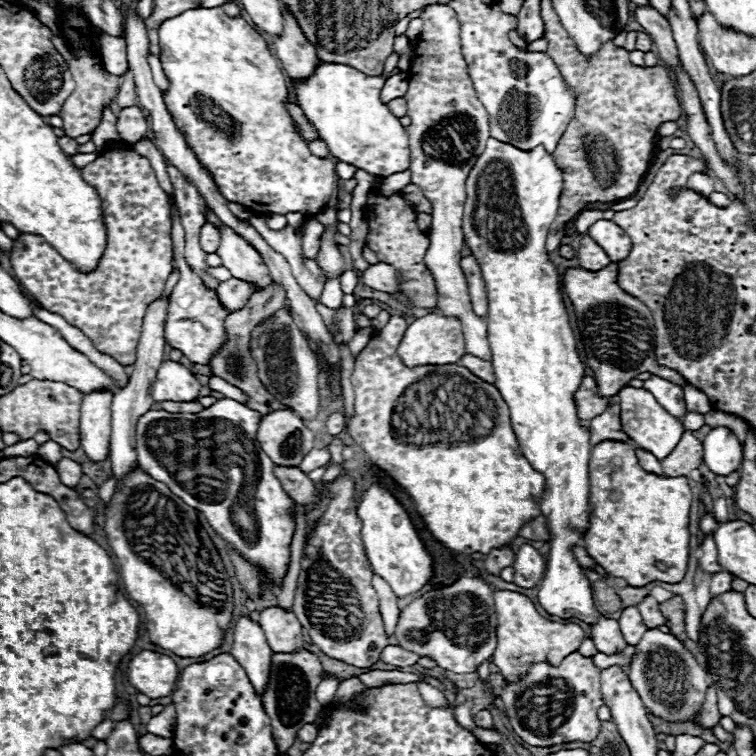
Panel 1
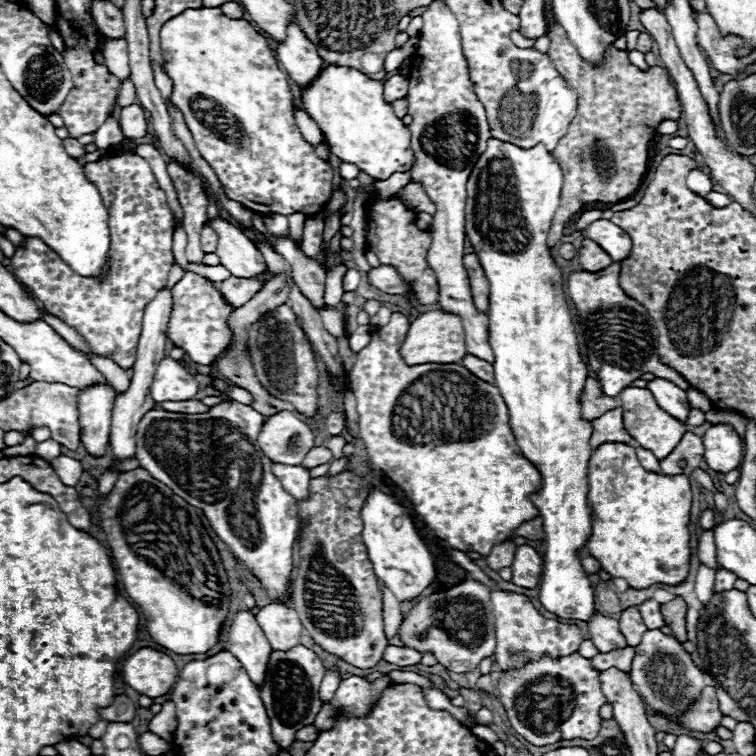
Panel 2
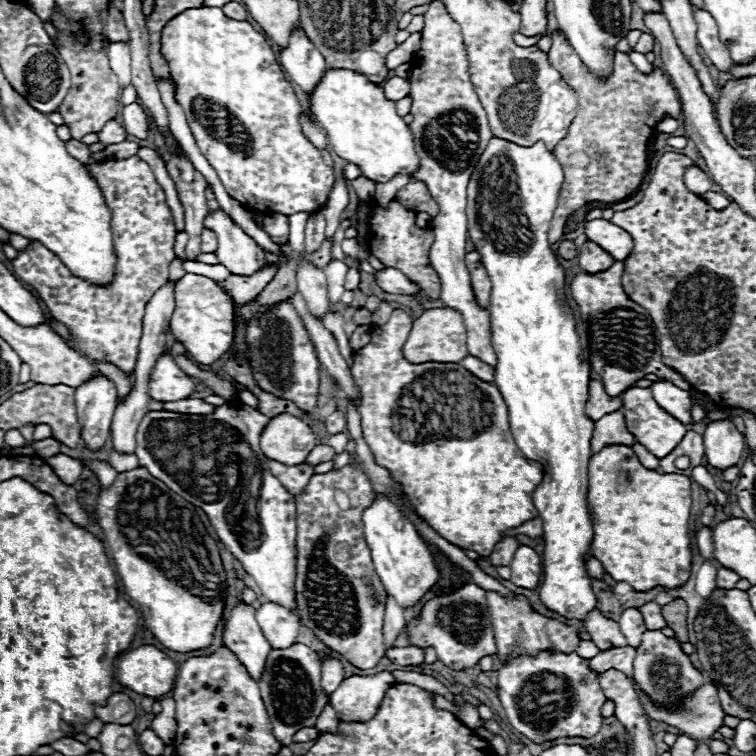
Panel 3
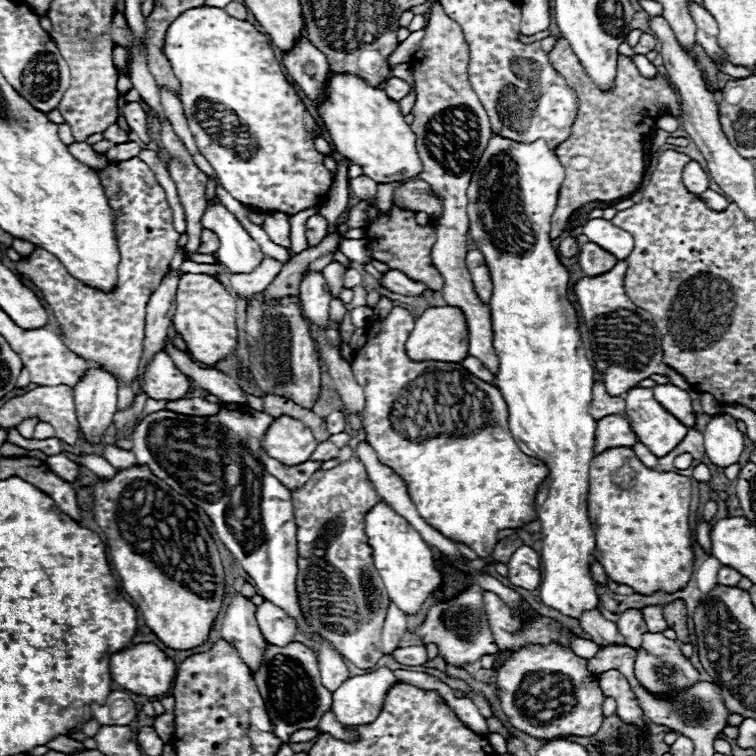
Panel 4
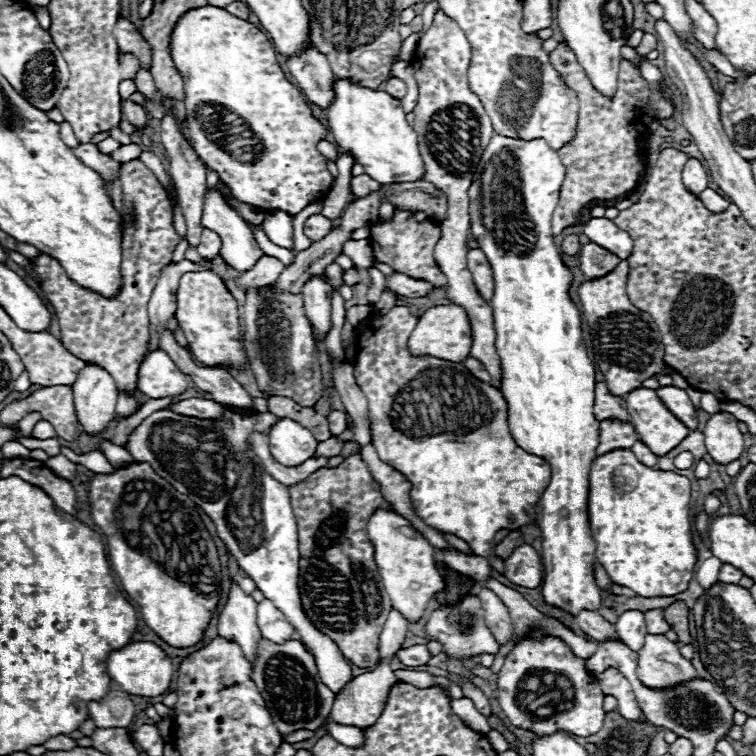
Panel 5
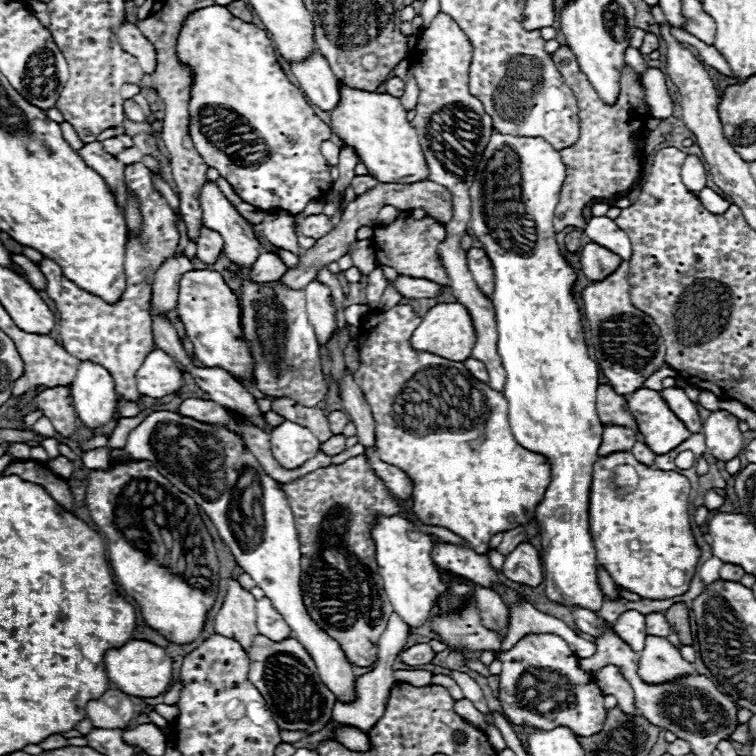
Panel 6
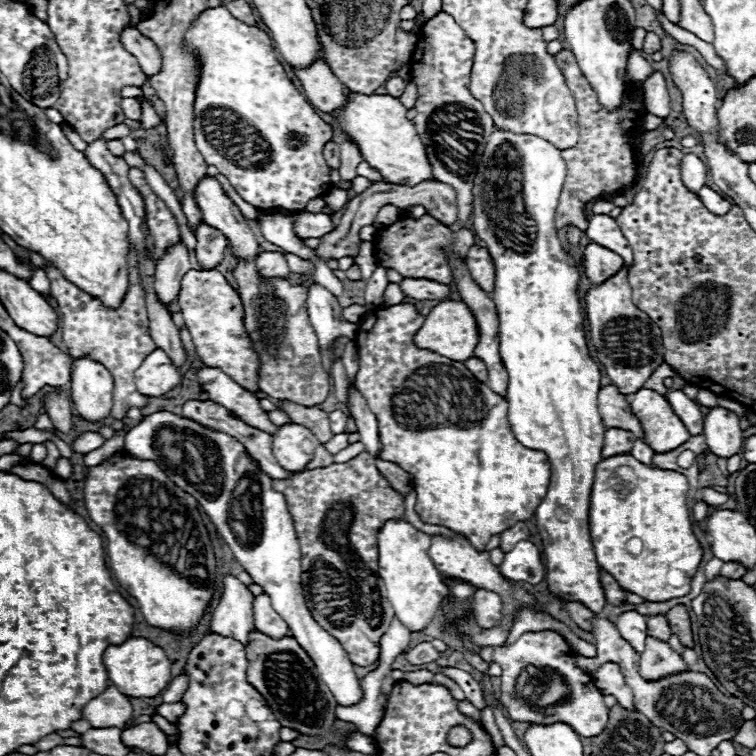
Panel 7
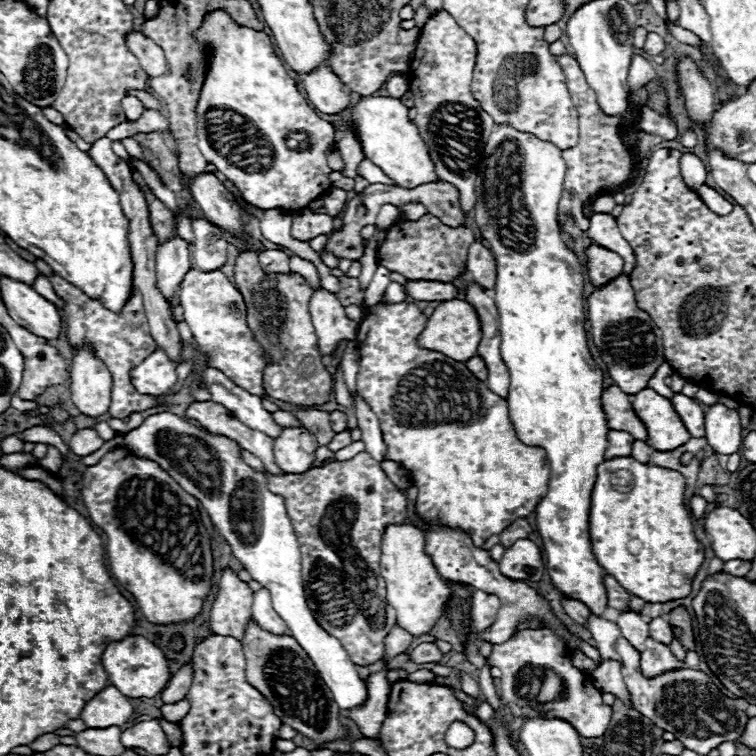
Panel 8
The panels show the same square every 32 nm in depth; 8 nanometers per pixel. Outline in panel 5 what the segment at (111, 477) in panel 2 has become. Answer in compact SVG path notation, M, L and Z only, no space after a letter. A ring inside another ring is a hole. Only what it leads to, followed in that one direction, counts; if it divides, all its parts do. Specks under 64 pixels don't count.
M62 448L62 454L64 454L68 460L72 460L72 462L76 462L76 464L81 464L94 473L112 474L112 472L114 472L114 466L106 460L106 456L104 456L102 452L92 451L78 456L78 454L74 454L72 450Z

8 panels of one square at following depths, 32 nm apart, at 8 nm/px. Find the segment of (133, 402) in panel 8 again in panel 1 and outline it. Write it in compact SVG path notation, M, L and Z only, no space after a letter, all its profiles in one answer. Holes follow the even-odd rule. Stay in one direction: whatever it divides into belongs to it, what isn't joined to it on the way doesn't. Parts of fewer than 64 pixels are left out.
M112 142L104 148L104 152L82 168L82 178L96 188L104 212L104 226L108 234L106 250L92 272L80 272L76 266L68 260L64 260L42 236L32 236L26 232L20 232L20 236L14 240L10 264L12 274L18 278L18 282L24 286L24 290L46 310L60 314L68 324L80 328L92 344L112 356L122 366L132 364L136 360L136 348L142 332L142 320L146 316L148 306L152 300L160 296L164 290L164 284L172 272L172 238L170 238L170 204L166 192L160 188L156 174L148 162L148 158L140 156L130 148L126 142Z

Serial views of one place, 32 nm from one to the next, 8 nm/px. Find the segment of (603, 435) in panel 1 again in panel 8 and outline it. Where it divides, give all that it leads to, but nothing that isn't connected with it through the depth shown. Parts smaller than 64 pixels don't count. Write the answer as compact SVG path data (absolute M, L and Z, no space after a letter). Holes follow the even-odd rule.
M608 430L606 438L608 438L608 446L606 446L606 450L604 450L604 456L606 456L606 458L630 456L630 452L632 452L632 444L634 444L634 438L632 438L628 432Z

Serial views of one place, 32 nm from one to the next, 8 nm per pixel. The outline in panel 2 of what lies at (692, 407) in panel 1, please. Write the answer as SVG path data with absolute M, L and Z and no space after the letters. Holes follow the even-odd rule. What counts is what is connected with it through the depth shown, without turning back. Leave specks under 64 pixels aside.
M686 388L686 398L688 398L688 404L690 404L690 410L692 408L698 408L698 410L702 410L702 412L708 412L710 408L712 408L712 404L710 404L710 400L700 392L700 390L696 390L696 388Z

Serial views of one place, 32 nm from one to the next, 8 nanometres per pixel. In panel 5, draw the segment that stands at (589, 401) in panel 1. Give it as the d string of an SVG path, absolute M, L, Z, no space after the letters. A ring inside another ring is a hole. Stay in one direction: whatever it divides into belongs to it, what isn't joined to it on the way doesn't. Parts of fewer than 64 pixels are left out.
M598 382L594 388L594 408L592 408L594 416L598 420L606 420L606 418L620 418L620 420L630 420L628 412L626 412L626 400L622 396L614 396L608 392L604 382Z

